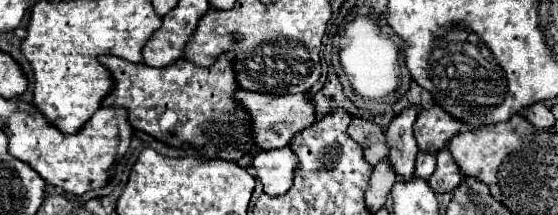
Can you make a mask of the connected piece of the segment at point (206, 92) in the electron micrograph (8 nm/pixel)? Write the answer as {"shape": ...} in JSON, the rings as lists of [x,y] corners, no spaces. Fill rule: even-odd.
{"shape":[[[222,54],[210,68],[196,66],[188,60],[178,60],[166,68],[132,64],[116,56],[100,56],[98,60],[114,76],[114,90],[104,98],[102,104],[126,108],[130,114],[130,124],[136,130],[142,130],[170,146],[188,142],[202,156],[222,158],[228,162],[240,162],[244,156],[256,150],[252,118],[248,110],[234,100],[234,92],[240,86],[228,54]],[[168,110],[176,112],[176,122],[170,128],[162,128],[160,118]]]}

